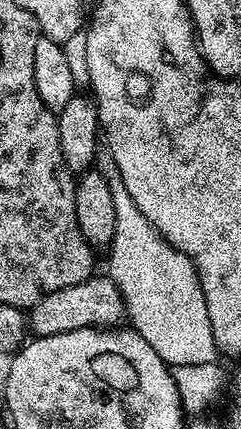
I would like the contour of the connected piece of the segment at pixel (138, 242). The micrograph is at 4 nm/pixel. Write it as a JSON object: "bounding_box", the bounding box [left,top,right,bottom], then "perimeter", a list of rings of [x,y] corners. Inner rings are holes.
{"bounding_box":[96,143,219,367],"perimeter":[[[101,143],[97,146],[96,172],[107,179],[107,187],[111,187],[111,200],[115,203],[115,235],[113,243],[107,250],[109,256],[109,269],[107,275],[115,283],[125,301],[125,312],[128,324],[134,333],[138,333],[151,347],[165,364],[174,367],[185,364],[211,364],[219,357],[219,350],[215,343],[215,335],[211,331],[211,319],[207,315],[207,303],[203,295],[203,287],[197,278],[197,268],[191,263],[187,255],[183,255],[151,223],[147,223],[147,215],[135,207],[135,199],[127,195],[127,187],[123,187],[123,179],[119,175],[119,167],[115,167],[115,159],[111,155],[109,146]]]}

